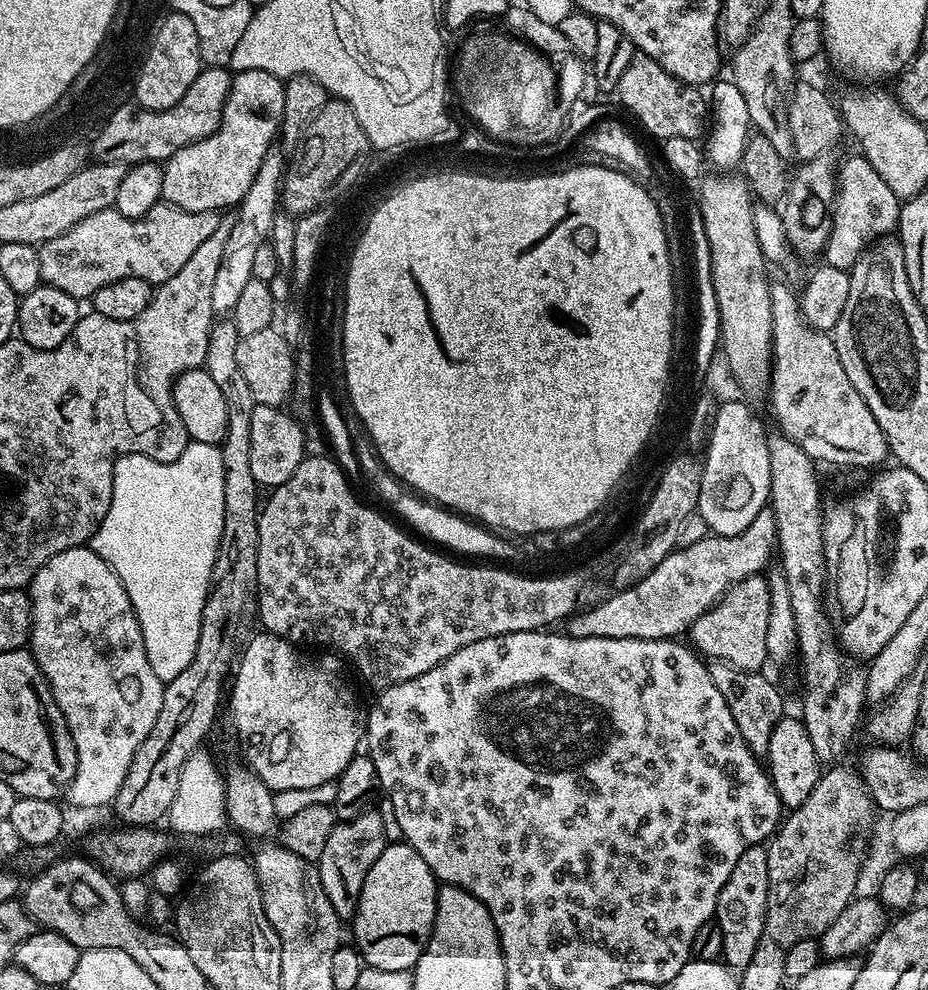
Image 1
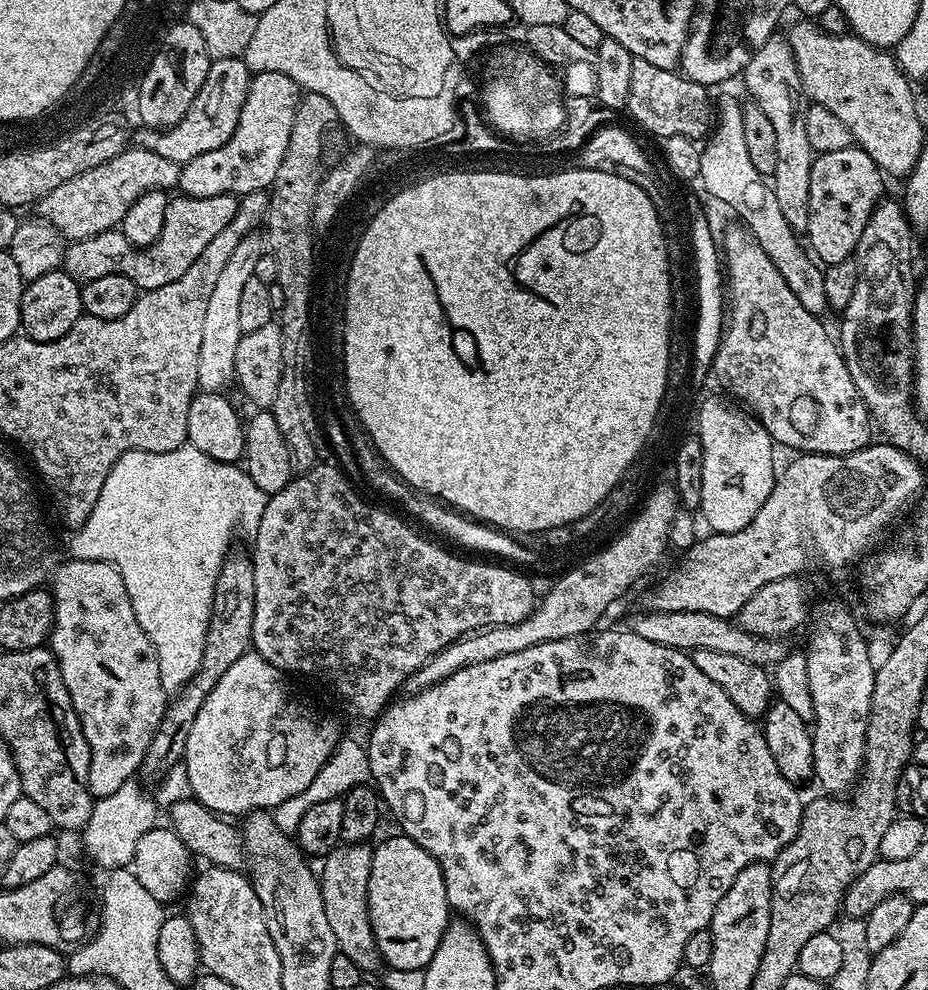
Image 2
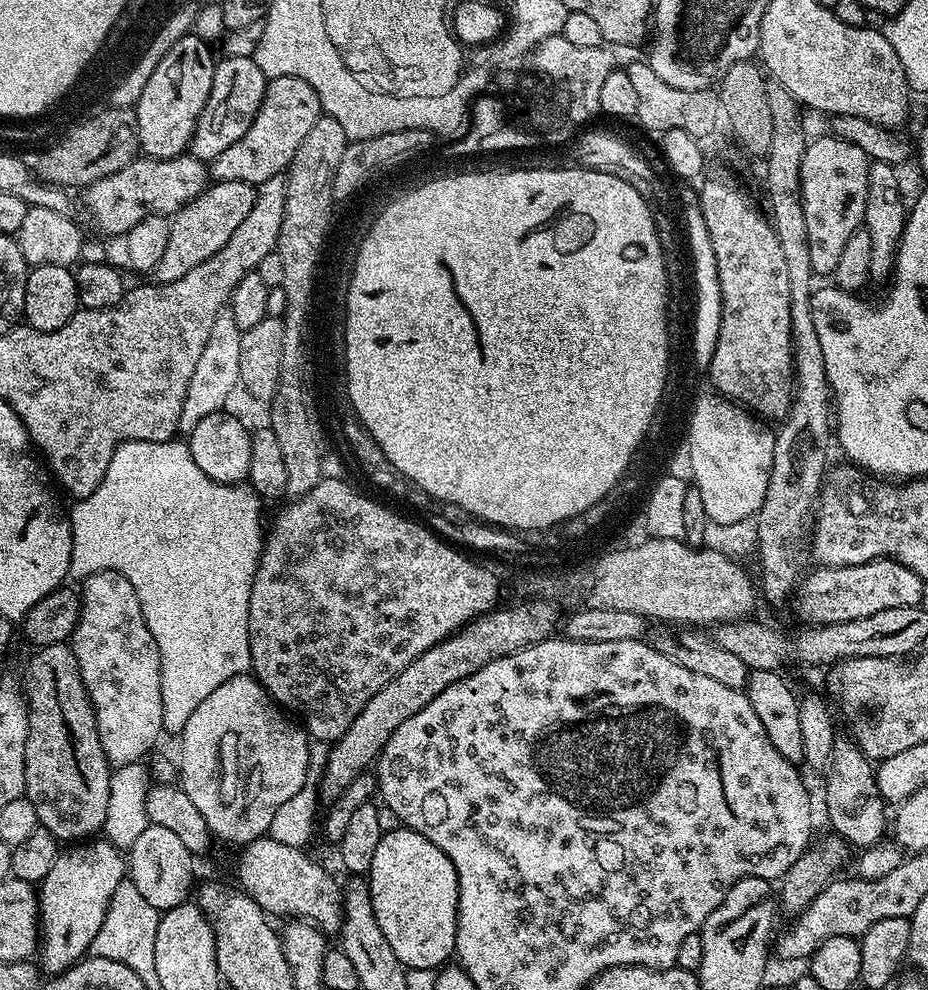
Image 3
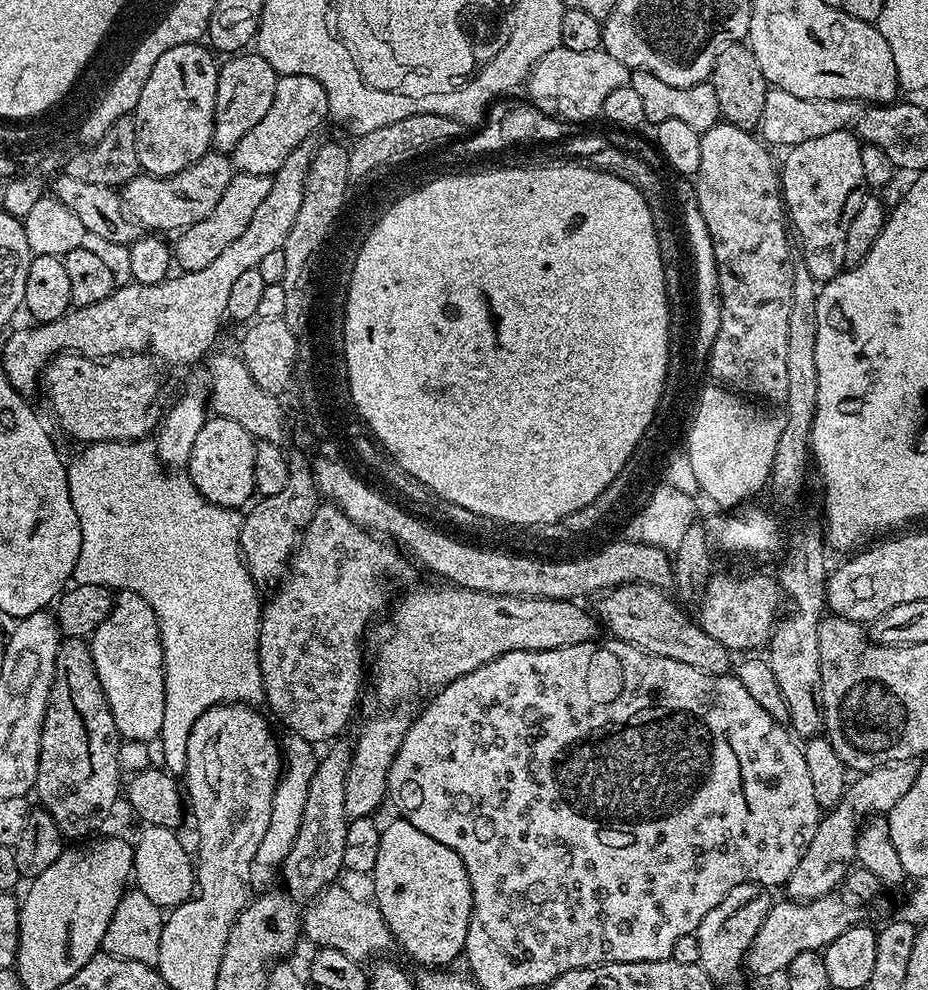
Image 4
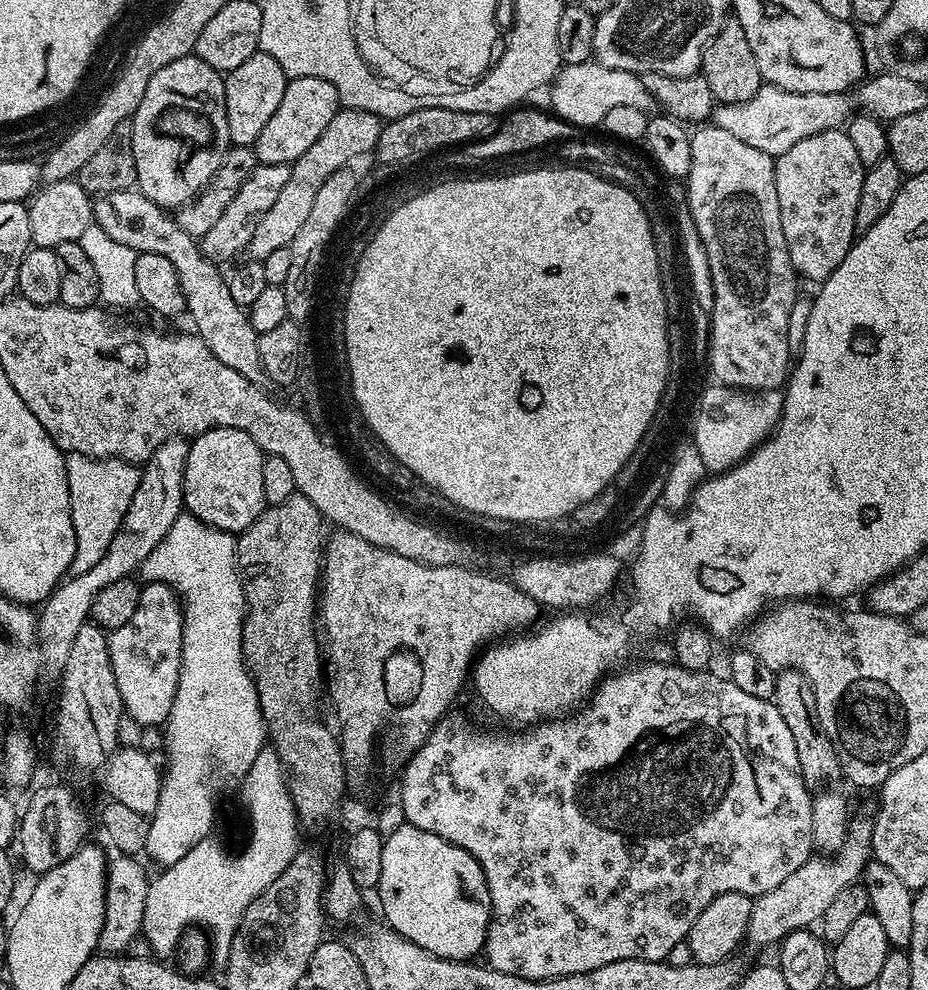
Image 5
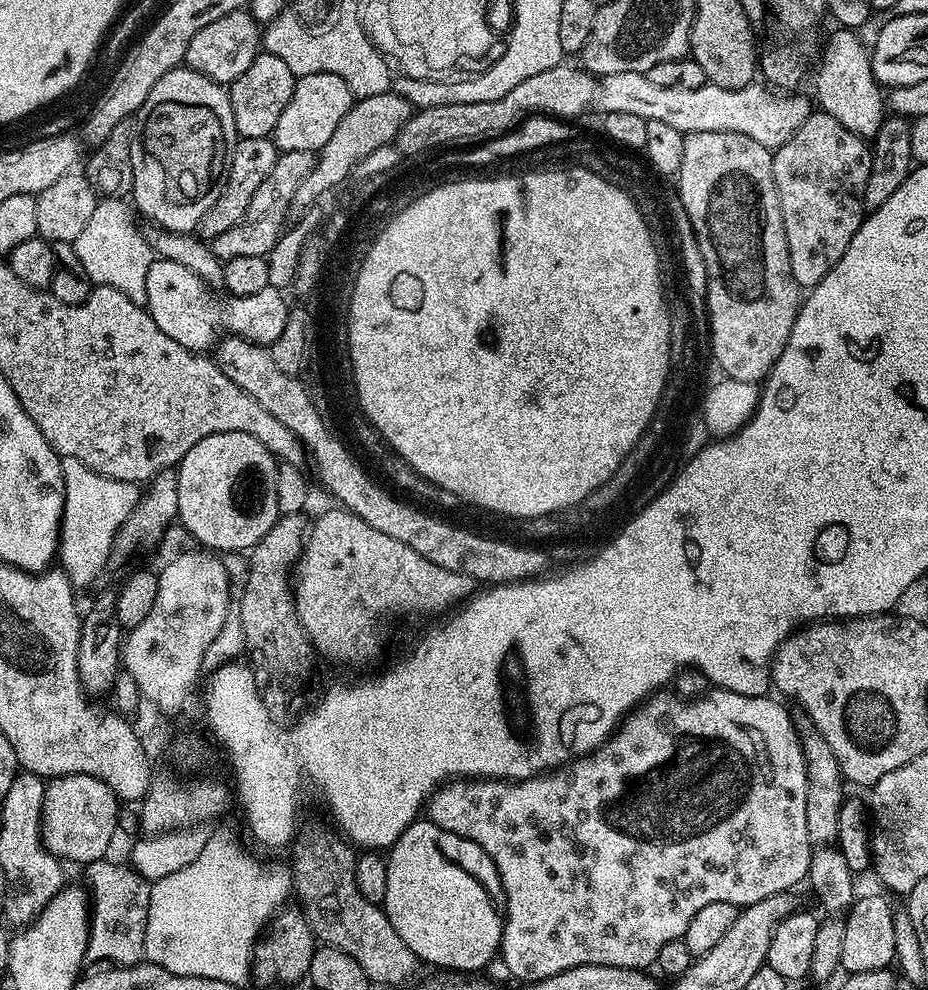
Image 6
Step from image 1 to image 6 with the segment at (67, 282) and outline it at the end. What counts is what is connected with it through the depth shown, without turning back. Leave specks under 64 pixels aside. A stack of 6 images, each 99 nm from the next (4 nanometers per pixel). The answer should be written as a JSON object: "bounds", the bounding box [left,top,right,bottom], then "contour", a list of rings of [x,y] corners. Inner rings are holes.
{"bounds":[210,150,316,262],"contour":[[[306,150],[280,152],[274,162],[274,170],[270,170],[266,182],[262,182],[262,186],[258,186],[254,193],[254,198],[250,198],[250,210],[246,210],[242,222],[238,222],[238,226],[230,226],[226,234],[218,234],[218,238],[210,241],[213,254],[222,262],[230,258],[266,257],[286,231],[286,225],[289,223],[288,208],[293,207],[294,194],[298,186],[302,186],[302,178],[310,174],[314,165],[316,156]]]}

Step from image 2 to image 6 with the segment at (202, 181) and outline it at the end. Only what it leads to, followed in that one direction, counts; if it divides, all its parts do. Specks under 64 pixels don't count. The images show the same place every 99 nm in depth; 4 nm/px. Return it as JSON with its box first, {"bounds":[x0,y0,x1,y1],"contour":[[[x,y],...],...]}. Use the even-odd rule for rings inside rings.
{"bounds":[270,74,354,154],"contour":[[[306,74],[297,79],[294,94],[290,102],[286,102],[286,110],[278,117],[278,126],[274,126],[270,139],[276,143],[280,152],[306,150],[316,154],[326,142],[330,142],[330,134],[338,127],[338,122],[346,118],[351,110],[354,97],[350,86],[338,78],[338,74]]]}

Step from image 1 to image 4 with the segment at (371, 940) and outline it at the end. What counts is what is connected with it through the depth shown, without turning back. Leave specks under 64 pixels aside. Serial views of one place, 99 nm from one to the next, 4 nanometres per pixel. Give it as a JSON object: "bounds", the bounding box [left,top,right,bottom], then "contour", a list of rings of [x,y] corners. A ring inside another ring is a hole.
{"bounds":[370,818,472,966],"contour":[[[396,818],[393,824],[383,825],[378,842],[378,862],[370,880],[376,887],[374,903],[377,910],[392,931],[393,941],[404,947],[410,959],[424,964],[420,966],[448,966],[463,953],[466,930],[472,917],[472,887],[466,866],[462,866],[462,858],[458,858],[450,846],[434,842],[434,838],[430,838],[430,834],[422,834],[418,826],[410,826],[410,822]]]}

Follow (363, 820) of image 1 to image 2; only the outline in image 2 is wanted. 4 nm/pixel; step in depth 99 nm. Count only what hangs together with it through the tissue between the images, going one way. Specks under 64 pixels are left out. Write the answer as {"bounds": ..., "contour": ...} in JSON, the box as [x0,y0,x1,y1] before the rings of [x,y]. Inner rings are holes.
{"bounds":[319,843,382,973],"contour":[[[339,843],[336,849],[323,857],[324,869],[319,869],[320,893],[326,906],[326,918],[330,922],[330,930],[334,930],[336,947],[339,952],[346,954],[346,958],[352,959],[359,966],[361,973],[379,973],[382,968],[382,955],[379,944],[374,936],[372,923],[370,922],[370,906],[368,905],[368,887],[370,886],[370,866],[372,865],[372,848],[367,843],[346,844]]]}

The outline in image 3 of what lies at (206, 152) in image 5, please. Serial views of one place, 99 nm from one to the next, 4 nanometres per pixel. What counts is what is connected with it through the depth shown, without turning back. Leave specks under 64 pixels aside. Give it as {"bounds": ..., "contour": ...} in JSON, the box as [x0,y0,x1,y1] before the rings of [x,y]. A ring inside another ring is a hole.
{"bounds":[134,34,216,160],"contour":[[[189,34],[178,38],[178,42],[166,50],[162,62],[154,66],[150,82],[146,82],[146,87],[134,105],[136,133],[140,139],[140,152],[144,156],[169,160],[189,151],[194,126],[208,101],[216,69],[211,50],[213,49],[207,41]]]}

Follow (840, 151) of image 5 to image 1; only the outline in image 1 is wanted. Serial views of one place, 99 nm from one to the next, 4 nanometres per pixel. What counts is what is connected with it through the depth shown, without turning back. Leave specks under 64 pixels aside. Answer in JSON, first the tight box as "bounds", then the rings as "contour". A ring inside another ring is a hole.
{"bounds":[822,154,901,270],"contour":[[[855,154],[838,168],[838,187],[836,202],[832,206],[832,229],[828,235],[828,245],[822,253],[823,259],[830,266],[851,270],[856,265],[860,253],[873,242],[895,233],[896,223],[900,217],[901,201],[882,182],[878,170],[870,166],[862,154]]]}

